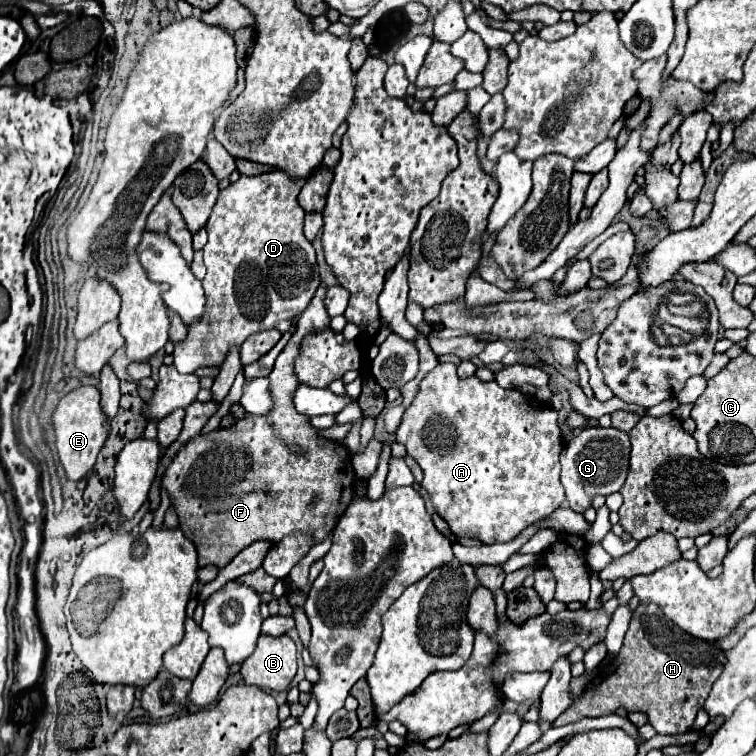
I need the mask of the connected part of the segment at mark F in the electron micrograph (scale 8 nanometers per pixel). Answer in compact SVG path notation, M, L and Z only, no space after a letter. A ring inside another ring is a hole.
M325 284L319 286L315 298L309 308L301 314L295 334L289 338L287 346L275 360L269 378L269 392L273 398L273 406L265 416L245 414L245 418L237 420L229 428L219 428L207 434L197 434L193 440L185 444L169 464L163 476L163 488L169 490L171 502L177 508L179 526L183 534L193 540L199 554L199 566L215 564L217 568L225 568L243 548L253 542L267 540L271 544L281 542L285 536L293 532L309 532L313 544L323 542L337 520L345 514L347 506L355 494L355 470L351 464L349 450L335 440L329 440L319 434L315 426L311 426L309 416L301 416L293 408L293 392L299 386L295 374L295 360L301 352L301 340L313 332L323 332L329 326L329 316L323 304ZM291 446L299 446L299 452L291 452Z

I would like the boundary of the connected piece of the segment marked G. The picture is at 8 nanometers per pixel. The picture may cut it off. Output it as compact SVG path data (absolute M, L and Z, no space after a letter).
M613 426L587 428L581 432L581 436L577 436L577 440L571 440L571 444L567 444L561 452L561 484L565 486L569 508L575 512L585 512L585 508L591 506L591 498L595 494L607 496L611 492L617 492L625 482L629 470L629 452L629 434Z

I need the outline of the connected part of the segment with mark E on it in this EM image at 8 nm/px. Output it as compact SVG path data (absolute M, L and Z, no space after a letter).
M81 386L61 398L53 414L53 424L57 432L57 454L71 480L81 480L87 472L93 470L97 454L109 436L109 420L105 420L105 412L99 400L101 394L95 386Z

